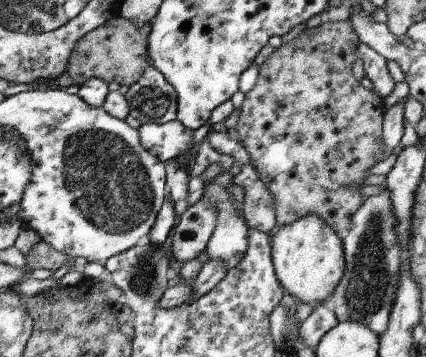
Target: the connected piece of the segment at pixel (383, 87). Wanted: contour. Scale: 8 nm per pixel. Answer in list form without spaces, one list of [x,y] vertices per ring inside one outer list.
[[[357,43],[355,46],[355,56],[361,60],[364,70],[364,76],[369,79],[372,84],[372,91],[383,100],[391,94],[393,90],[393,79],[391,78],[387,67],[386,60],[371,50],[365,44]]]

